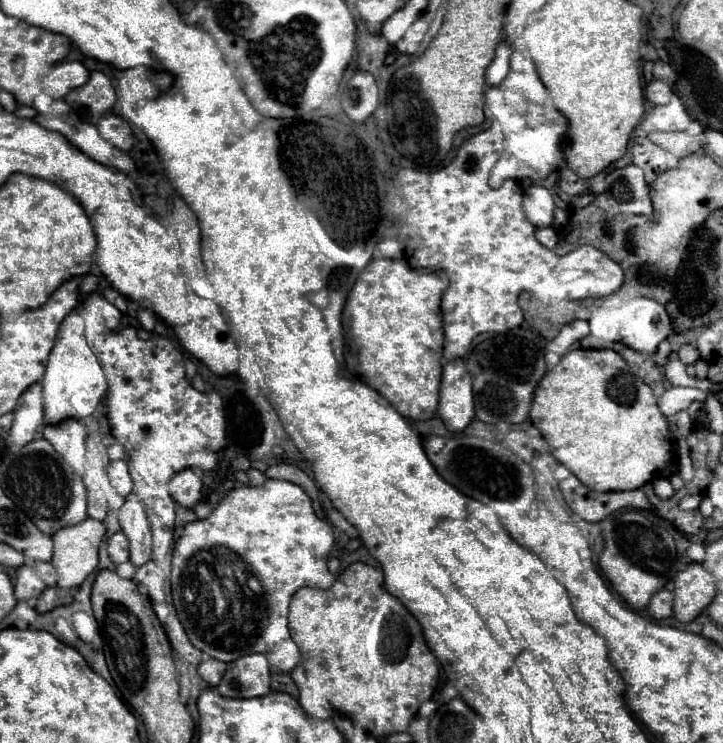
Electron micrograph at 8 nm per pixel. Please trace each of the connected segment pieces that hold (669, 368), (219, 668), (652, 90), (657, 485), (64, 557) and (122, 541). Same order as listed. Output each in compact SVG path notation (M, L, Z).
M672 352L668 356L668 362L664 366L664 376L666 380L672 384L672 386L696 386L696 388L702 388L702 378L692 378L688 376L686 372L686 366L684 362L678 358L676 352Z
M208 658L208 660L204 660L204 662L200 664L198 674L200 674L210 686L216 686L216 684L220 682L220 678L222 678L224 668L226 668L224 662L218 662L218 660L214 660L214 658Z
M652 78L648 88L646 88L646 98L652 102L652 104L668 104L672 96L672 86L664 80L656 80Z
M654 476L654 478L652 478L652 486L654 486L654 492L656 492L658 496L662 496L662 498L670 498L670 496L674 494L674 488L672 488L670 482L668 482L666 478L662 478L662 476Z
M86 518L80 524L64 526L58 532L52 534L54 540L54 558L52 564L58 572L58 586L60 588L74 588L84 582L88 574L92 574L98 568L98 546L106 534L106 526L100 520Z
M116 532L108 538L108 554L112 558L114 564L126 562L130 558L128 554L128 538L124 536L124 532Z

